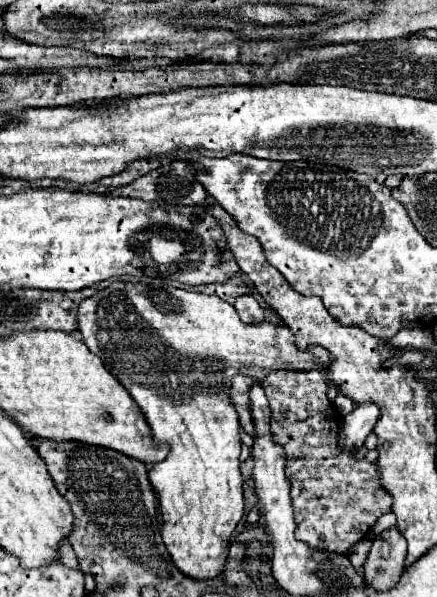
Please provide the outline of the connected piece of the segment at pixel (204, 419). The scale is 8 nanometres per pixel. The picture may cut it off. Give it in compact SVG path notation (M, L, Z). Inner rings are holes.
M115 282L95 296L85 298L77 310L77 330L87 348L103 360L105 368L137 402L151 428L153 440L169 446L167 458L151 464L149 482L159 496L163 514L161 536L175 566L185 576L197 580L219 576L227 558L231 534L239 524L241 500L239 454L242 442L239 440L239 420L227 398L231 378L235 374L265 378L271 370L279 368L303 372L323 368L333 362L331 352L323 346L309 346L305 352L295 348L293 334L287 326L271 322L245 324L235 314L235 308L217 296L171 286L159 290L133 282Z

